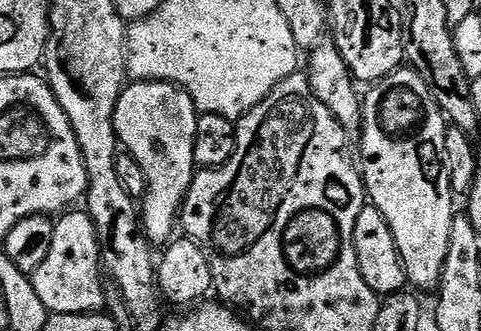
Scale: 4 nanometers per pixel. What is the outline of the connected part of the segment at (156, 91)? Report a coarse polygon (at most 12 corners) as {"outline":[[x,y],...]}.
{"outline":[[178,84],[119,94],[120,147],[145,175],[139,211],[168,241],[195,175],[195,102]]}

